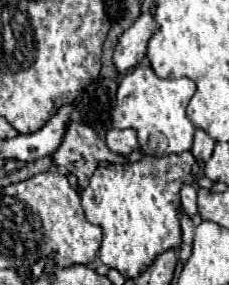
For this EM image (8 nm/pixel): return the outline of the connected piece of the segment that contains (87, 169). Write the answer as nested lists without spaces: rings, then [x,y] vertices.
[[[75,121],[69,123],[59,151],[55,151],[51,157],[57,167],[65,167],[77,177],[81,189],[89,185],[89,177],[101,161],[125,163],[125,157],[109,151],[105,141],[91,127]]]

